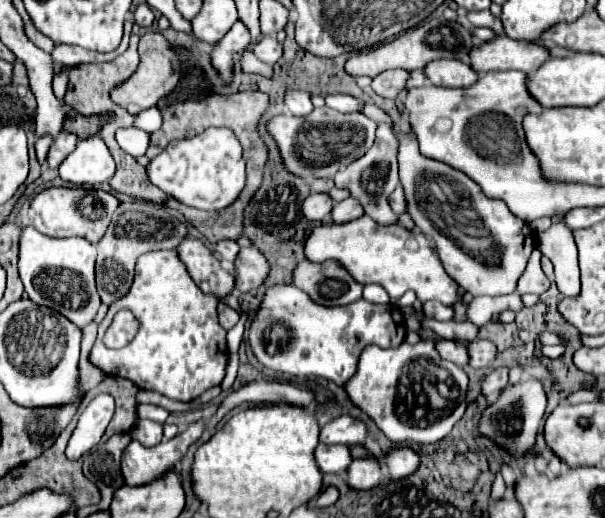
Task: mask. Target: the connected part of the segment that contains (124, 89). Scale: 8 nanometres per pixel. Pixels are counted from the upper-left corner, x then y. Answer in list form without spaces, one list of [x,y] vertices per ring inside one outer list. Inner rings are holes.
[[[146,33],[140,37],[140,43],[138,43],[138,53],[140,53],[140,65],[136,69],[136,73],[132,77],[128,77],[126,81],[122,81],[122,85],[116,85],[112,91],[110,91],[110,99],[124,107],[130,115],[136,115],[148,107],[154,107],[164,95],[168,95],[178,79],[180,79],[180,67],[178,63],[174,61],[176,53],[170,49],[168,41],[160,35],[160,33]]]

